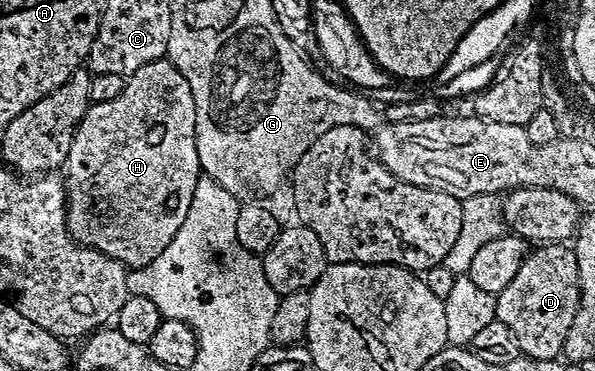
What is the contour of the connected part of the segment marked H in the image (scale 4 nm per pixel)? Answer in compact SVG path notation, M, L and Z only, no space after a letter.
M167 57L158 61L150 61L150 65L142 65L142 69L127 76L122 93L118 93L118 97L114 97L114 101L93 103L88 108L88 112L82 117L82 121L74 133L74 141L70 145L66 164L67 171L68 232L72 234L73 239L82 247L93 247L96 251L114 257L129 269L149 265L150 261L166 249L166 245L170 244L178 229L181 228L182 221L185 220L186 213L190 210L190 201L193 200L195 186L198 185L202 176L198 161L198 145L196 144L196 106L194 105L194 93L190 93L190 81L186 81L186 77L182 77L182 73Z

